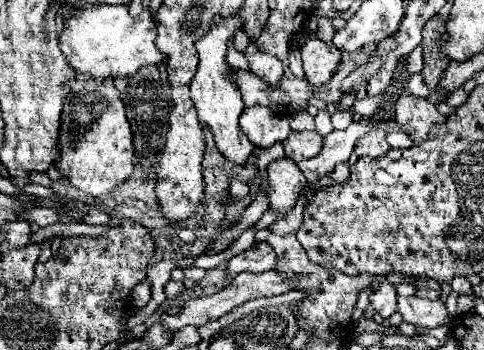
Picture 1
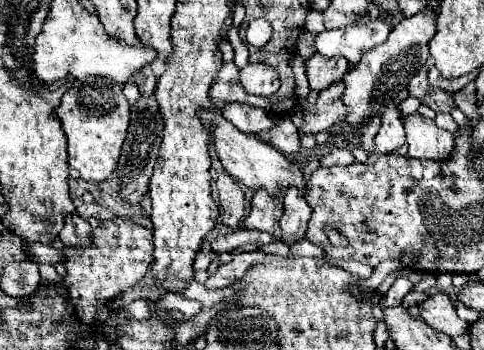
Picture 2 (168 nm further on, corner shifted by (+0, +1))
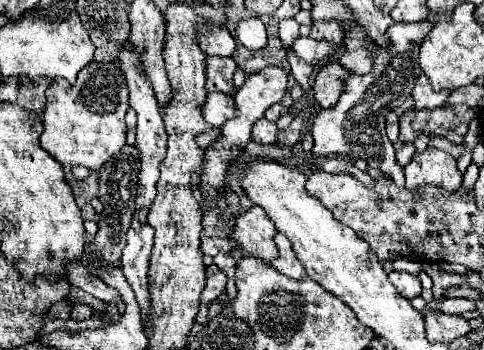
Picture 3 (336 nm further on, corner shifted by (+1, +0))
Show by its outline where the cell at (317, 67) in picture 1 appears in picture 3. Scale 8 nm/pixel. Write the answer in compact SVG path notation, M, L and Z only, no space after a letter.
M330 60L314 78L314 96L322 108L332 108L344 92L344 82L350 76L338 60Z

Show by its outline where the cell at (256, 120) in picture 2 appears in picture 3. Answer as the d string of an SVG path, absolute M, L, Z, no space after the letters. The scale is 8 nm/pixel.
M212 92L202 104L202 114L212 126L222 126L230 116L234 116L234 98L224 92Z

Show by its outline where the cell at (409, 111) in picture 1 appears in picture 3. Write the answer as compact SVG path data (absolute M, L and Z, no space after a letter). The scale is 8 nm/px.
M434 148L414 154L412 162L404 168L404 174L408 190L432 184L448 192L456 192L462 186L462 174L456 170L456 160L450 154Z

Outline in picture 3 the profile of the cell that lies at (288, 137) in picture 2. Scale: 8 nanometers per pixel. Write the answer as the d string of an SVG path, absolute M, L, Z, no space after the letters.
M260 118L254 126L252 126L252 140L258 144L274 144L278 134L278 128L274 122L268 122L266 118Z

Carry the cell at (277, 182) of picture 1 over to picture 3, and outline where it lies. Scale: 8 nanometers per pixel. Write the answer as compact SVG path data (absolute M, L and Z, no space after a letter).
M252 206L248 212L240 214L234 224L232 240L236 240L236 250L244 256L254 256L264 264L270 264L278 250L274 244L274 222L266 216L266 212L258 206Z

